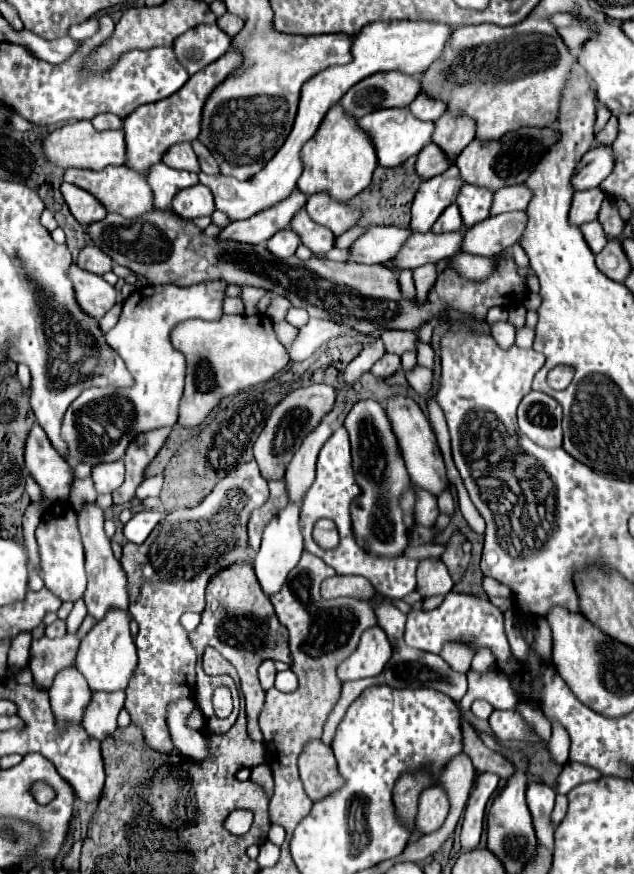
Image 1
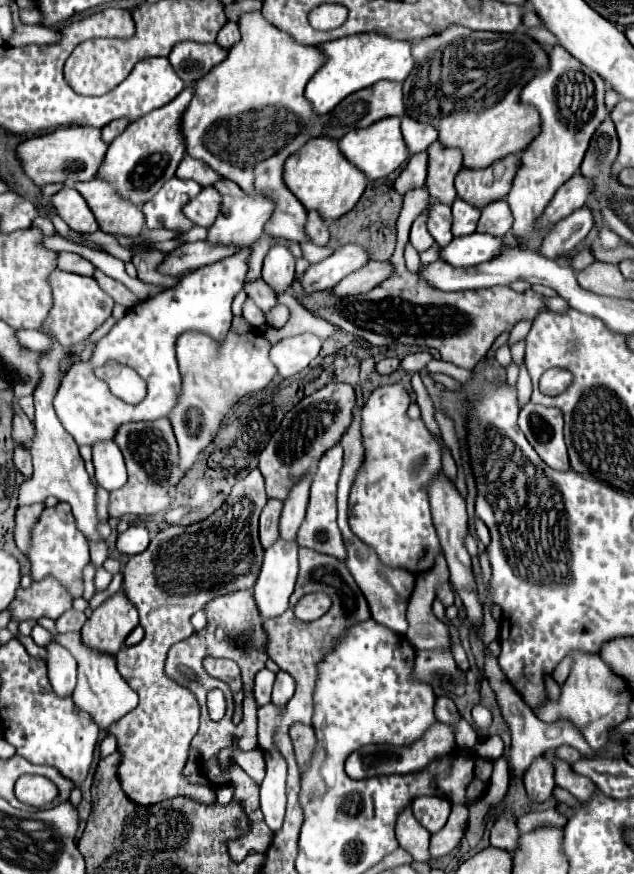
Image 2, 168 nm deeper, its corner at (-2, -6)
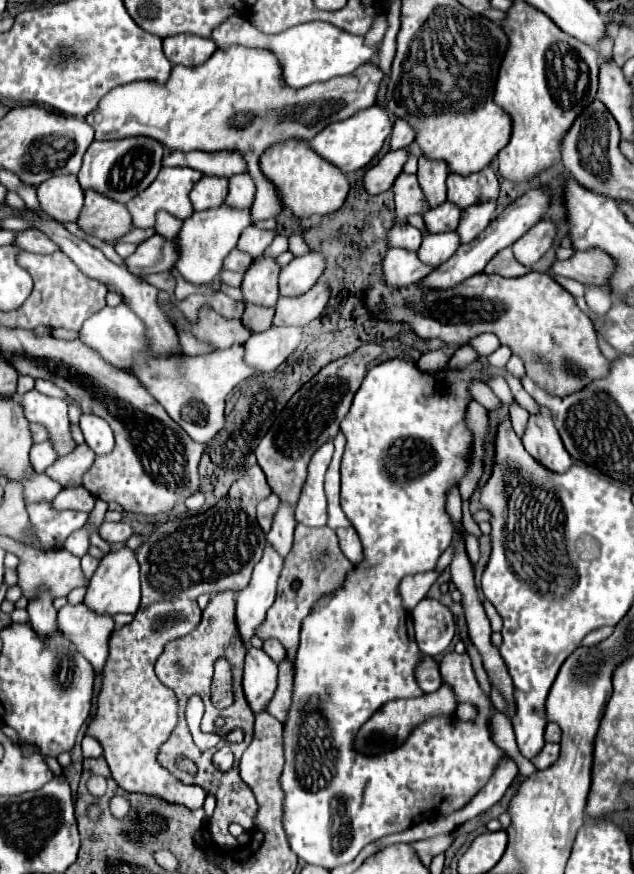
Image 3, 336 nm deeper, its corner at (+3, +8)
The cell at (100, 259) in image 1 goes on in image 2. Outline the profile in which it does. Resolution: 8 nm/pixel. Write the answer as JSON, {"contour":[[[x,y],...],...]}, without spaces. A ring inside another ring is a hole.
{"contour":[[[59,252],[57,266],[65,272],[75,272],[81,276],[93,276],[95,272],[95,266],[89,260],[81,258],[79,254],[71,254],[71,252]]]}

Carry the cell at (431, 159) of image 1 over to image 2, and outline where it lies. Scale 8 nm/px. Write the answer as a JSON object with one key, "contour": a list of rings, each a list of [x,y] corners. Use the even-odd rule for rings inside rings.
{"contour":[[[419,152],[411,156],[407,168],[395,180],[395,190],[407,194],[409,190],[425,188],[425,180],[427,180],[427,152]]]}

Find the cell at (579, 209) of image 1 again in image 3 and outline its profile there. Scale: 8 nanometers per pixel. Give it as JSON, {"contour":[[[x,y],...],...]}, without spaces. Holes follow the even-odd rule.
{"contour":[[[538,222],[534,228],[530,228],[530,232],[526,232],[522,238],[518,238],[512,244],[514,258],[520,264],[532,266],[552,246],[554,236],[556,236],[556,232],[554,232],[554,226],[550,222]]]}

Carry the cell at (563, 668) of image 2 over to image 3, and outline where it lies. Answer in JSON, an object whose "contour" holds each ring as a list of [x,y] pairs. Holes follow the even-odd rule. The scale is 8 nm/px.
{"contour":[[[602,626],[602,628],[596,628],[596,630],[592,630],[592,632],[588,634],[588,638],[584,638],[584,640],[582,640],[582,644],[584,644],[584,646],[594,646],[594,644],[602,642],[604,638],[608,638],[610,634],[612,634],[612,626]]]}

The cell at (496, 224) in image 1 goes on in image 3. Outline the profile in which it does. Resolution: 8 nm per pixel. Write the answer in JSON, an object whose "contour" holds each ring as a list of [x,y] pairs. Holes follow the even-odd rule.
{"contour":[[[444,232],[444,234],[428,234],[422,240],[422,246],[418,248],[418,260],[424,260],[424,264],[440,266],[444,264],[460,246],[460,238],[456,232]]]}

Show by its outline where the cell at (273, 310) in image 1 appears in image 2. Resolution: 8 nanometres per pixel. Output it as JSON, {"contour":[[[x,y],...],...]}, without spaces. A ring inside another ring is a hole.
{"contour":[[[261,278],[251,282],[251,284],[245,284],[245,292],[247,296],[251,296],[255,300],[255,304],[263,310],[263,312],[269,312],[277,306],[277,296],[275,292],[271,290],[271,286],[267,286],[267,282],[263,282]]]}

